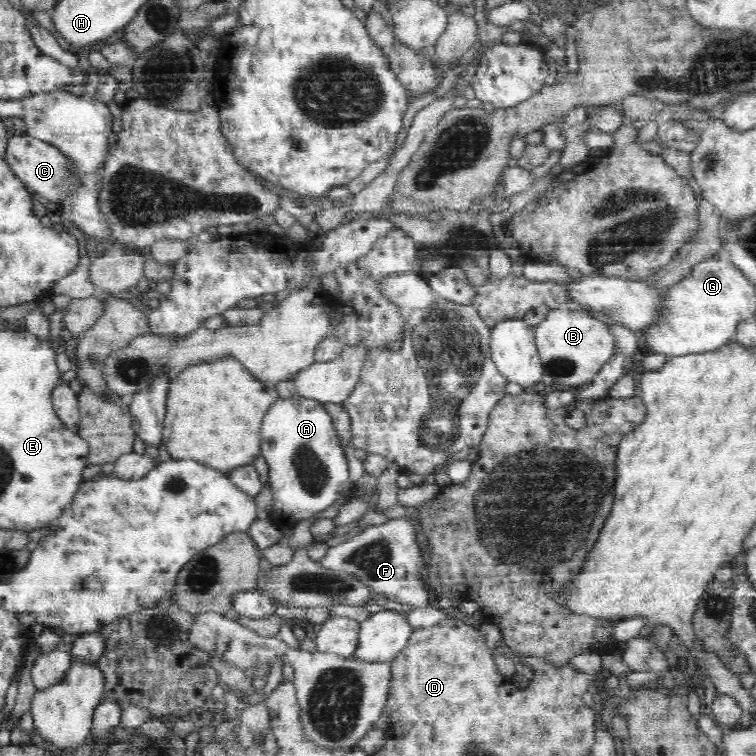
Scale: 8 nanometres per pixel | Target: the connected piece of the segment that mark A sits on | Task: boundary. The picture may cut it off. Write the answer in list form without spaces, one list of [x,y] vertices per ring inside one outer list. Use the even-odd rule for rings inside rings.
[[[298,394],[287,399],[278,399],[263,419],[261,427],[262,442],[260,454],[265,458],[270,469],[269,486],[274,496],[274,510],[270,512],[270,521],[282,531],[292,529],[302,522],[316,518],[318,512],[332,506],[340,496],[345,496],[354,489],[354,483],[350,482],[349,466],[346,455],[336,429],[332,423],[330,414],[322,403],[311,398],[304,398]]]

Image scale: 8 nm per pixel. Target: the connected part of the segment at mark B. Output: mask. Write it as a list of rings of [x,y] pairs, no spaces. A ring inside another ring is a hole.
[[[562,306],[549,309],[545,319],[532,327],[535,332],[535,345],[543,362],[545,374],[550,374],[556,390],[584,385],[593,380],[605,362],[618,352],[618,339],[606,324],[600,324],[590,311],[572,311]]]

